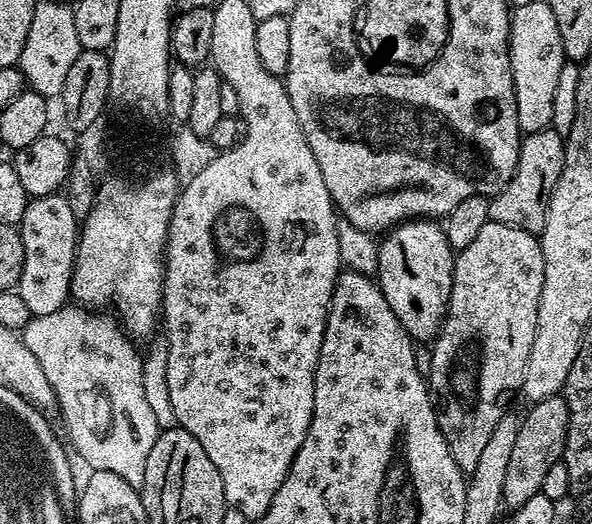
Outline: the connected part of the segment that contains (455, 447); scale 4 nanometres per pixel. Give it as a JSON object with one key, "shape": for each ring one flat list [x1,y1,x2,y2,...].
{"shape":[[488,221,486,227,470,243,470,247,455,254,456,266,452,280,452,294,444,324,431,342,432,362,426,365,428,391,436,407,436,422,442,435,448,440,450,451,465,474,478,467,478,458,490,440,498,419,506,415,512,396,524,383,526,359,530,359,530,347,534,347,534,331,538,323,538,303,544,282,544,256,539,240,533,234,518,227,506,227,506,223]]}

